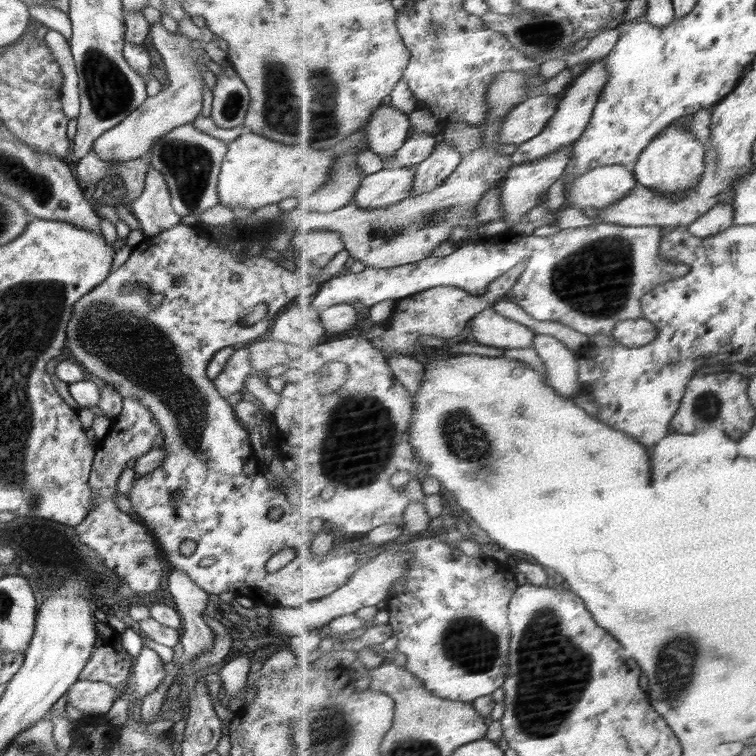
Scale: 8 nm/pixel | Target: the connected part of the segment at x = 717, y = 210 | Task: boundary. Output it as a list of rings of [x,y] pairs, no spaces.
[[[731,203],[712,208],[708,214],[698,219],[696,223],[688,226],[694,236],[710,238],[716,236],[734,226],[735,206]]]

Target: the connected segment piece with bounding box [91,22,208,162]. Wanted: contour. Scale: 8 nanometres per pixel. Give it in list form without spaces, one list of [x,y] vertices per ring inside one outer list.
[[[160,22],[150,25],[149,36],[152,36],[152,44],[166,66],[168,84],[164,84],[158,94],[148,97],[114,128],[109,128],[96,138],[91,150],[100,160],[124,162],[148,155],[156,139],[170,134],[174,127],[190,125],[202,110],[205,83],[199,68],[206,66],[208,57],[192,48],[192,39],[182,35],[179,30],[170,33]]]

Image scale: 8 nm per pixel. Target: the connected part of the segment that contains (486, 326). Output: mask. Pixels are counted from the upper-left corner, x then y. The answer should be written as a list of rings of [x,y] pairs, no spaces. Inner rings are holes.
[[[495,308],[477,315],[469,329],[482,345],[496,348],[534,347],[535,329],[499,314]]]

